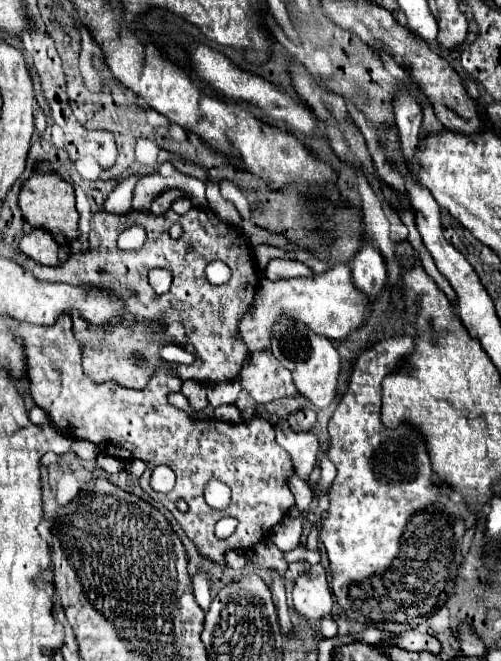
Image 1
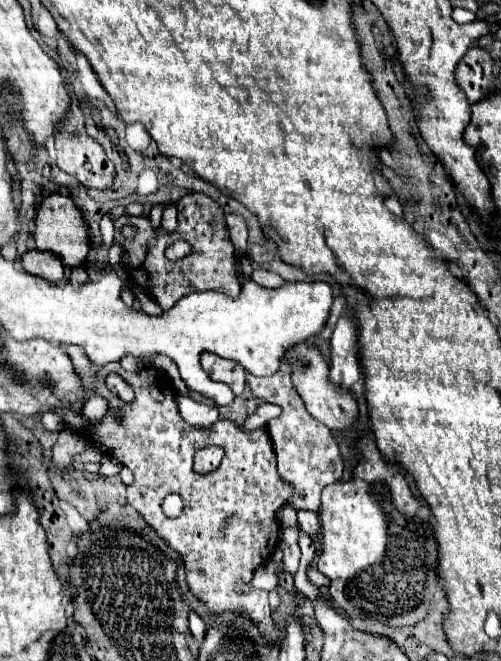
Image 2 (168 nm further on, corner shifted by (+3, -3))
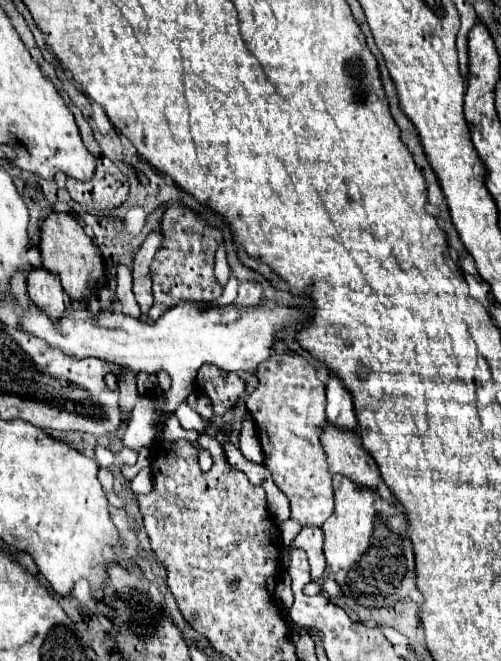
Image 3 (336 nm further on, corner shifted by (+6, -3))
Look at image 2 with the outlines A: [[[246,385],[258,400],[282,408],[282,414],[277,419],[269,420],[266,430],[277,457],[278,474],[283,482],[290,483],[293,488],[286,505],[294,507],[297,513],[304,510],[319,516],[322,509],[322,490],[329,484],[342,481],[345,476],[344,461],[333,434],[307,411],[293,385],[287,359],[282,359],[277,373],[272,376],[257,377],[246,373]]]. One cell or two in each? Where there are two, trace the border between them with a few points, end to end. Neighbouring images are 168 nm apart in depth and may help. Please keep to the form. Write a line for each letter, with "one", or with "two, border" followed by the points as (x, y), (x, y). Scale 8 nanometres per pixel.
A: one

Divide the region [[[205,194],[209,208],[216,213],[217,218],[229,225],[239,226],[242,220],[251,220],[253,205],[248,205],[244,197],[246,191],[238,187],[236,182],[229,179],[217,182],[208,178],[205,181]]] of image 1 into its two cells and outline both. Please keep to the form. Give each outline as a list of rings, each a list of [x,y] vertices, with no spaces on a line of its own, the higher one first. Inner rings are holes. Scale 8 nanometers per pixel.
[[[208,178],[205,181],[205,194],[207,205],[216,213],[217,218],[222,219],[222,221],[229,225],[240,225],[243,220],[240,212],[236,210],[232,202],[223,199],[222,194],[220,194],[219,182],[211,181],[211,179]]]
[[[222,179],[219,181],[220,194],[222,194],[223,199],[227,199],[235,205],[236,210],[240,212],[241,218],[244,220],[251,220],[251,212],[253,205],[248,205],[246,201],[247,195],[241,187],[236,185],[236,182],[229,181],[229,179]]]

